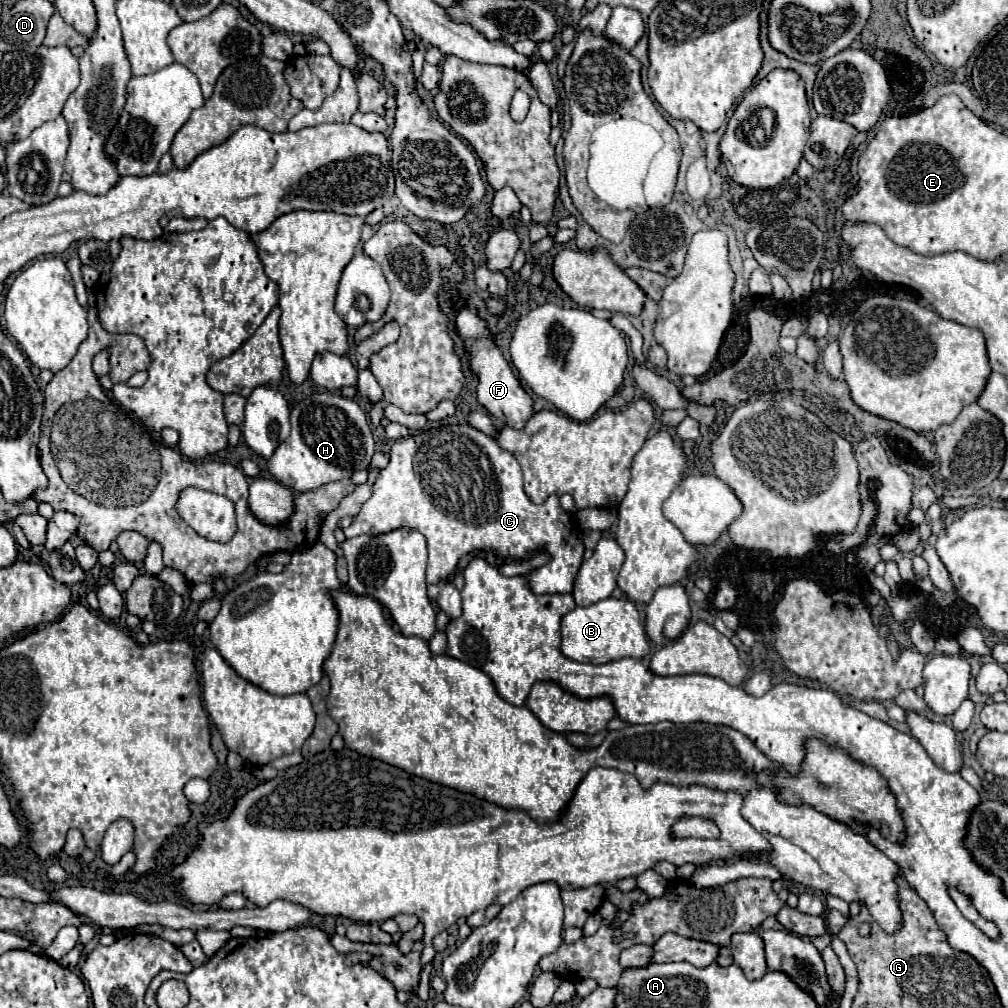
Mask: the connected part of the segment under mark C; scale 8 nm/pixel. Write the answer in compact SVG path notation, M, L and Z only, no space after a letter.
M458 424L458 426L442 426L442 428L432 428L432 430L426 430L422 434L414 434L414 436L408 436L404 440L398 440L394 442L392 450L390 450L390 464L380 470L376 482L374 482L374 490L372 490L372 496L368 502L364 502L362 510L354 516L352 524L344 530L346 538L356 538L360 534L370 534L370 536L378 536L378 534L388 534L388 532L394 532L398 528L408 528L408 530L418 530L420 534L424 534L426 542L428 542L428 568L426 568L426 582L428 584L440 584L442 580L446 580L458 566L460 558L470 554L470 552L492 552L494 556L498 556L502 562L524 562L526 556L534 550L542 550L550 556L550 560L544 564L544 566L538 566L534 570L530 570L528 574L524 574L526 582L530 584L530 590L534 594L556 594L556 592L572 592L572 584L574 584L574 578L576 578L576 572L584 560L584 544L580 540L580 530L578 526L574 524L574 516L568 514L560 502L558 502L558 496L550 496L544 504L534 504L530 502L530 498L524 494L522 490L522 470L520 470L520 464L516 462L516 458L512 454L508 454L506 450L502 450L496 440L468 424Z

